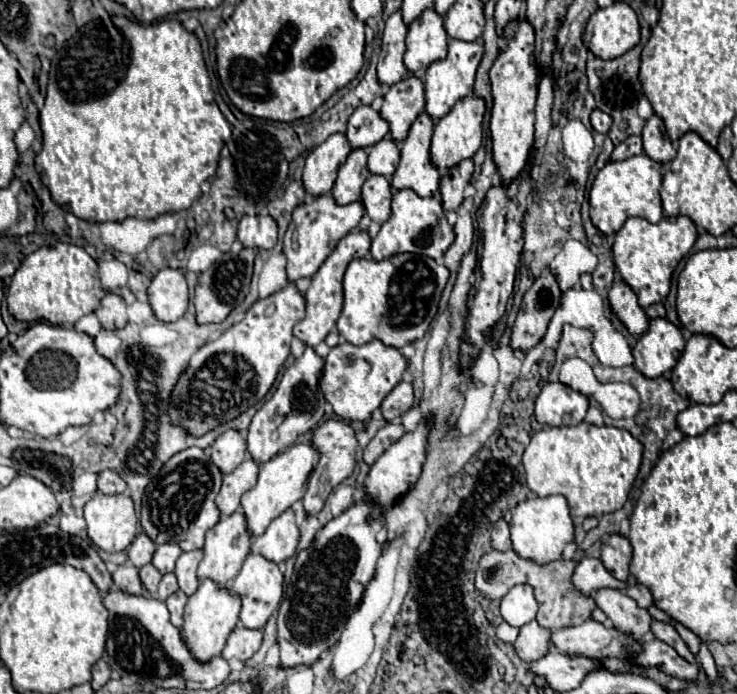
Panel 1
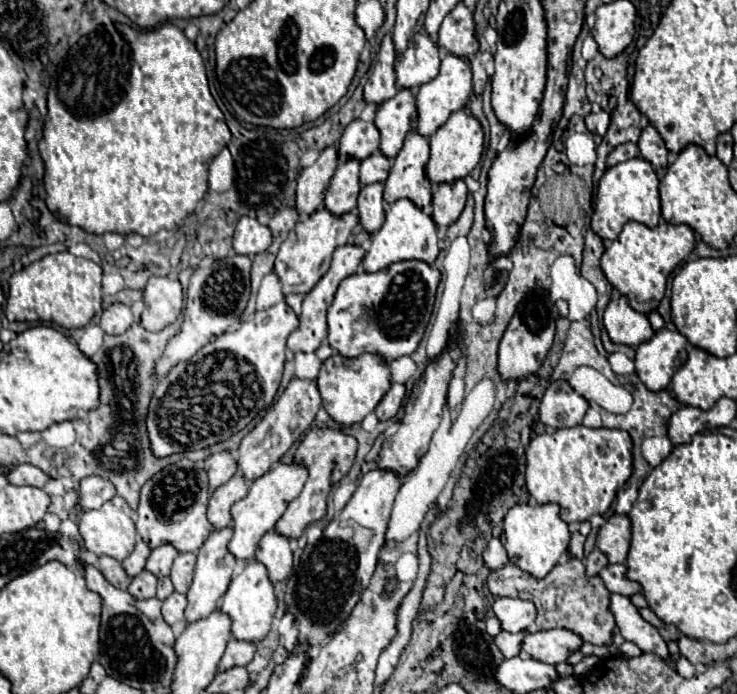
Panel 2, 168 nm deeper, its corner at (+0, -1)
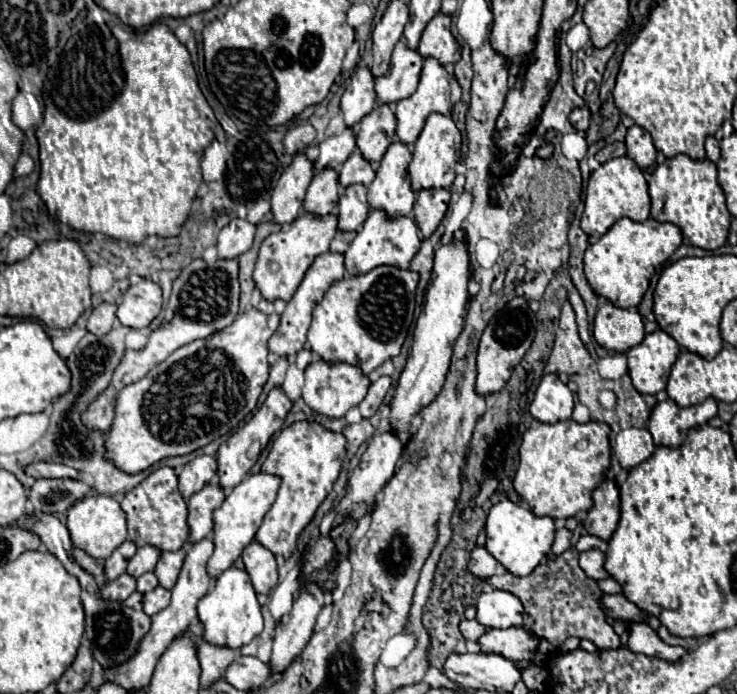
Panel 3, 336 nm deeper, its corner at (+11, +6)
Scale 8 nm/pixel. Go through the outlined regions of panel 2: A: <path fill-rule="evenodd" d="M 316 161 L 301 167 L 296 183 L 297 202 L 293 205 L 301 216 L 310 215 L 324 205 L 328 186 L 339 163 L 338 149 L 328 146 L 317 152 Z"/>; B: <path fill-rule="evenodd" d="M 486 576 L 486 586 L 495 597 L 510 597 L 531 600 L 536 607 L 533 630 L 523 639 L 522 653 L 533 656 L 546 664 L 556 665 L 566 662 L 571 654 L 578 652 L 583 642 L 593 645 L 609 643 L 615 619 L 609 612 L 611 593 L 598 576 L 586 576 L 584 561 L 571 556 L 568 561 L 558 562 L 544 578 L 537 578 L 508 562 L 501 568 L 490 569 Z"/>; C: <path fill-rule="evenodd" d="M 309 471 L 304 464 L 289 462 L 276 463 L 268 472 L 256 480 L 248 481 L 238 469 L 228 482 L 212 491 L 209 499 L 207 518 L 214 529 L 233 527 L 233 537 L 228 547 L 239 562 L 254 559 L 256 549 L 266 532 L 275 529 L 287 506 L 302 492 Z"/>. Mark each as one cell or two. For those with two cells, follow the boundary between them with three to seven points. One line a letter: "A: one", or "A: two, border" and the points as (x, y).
A: one
B: two, border (533, 630), (568, 628), (584, 641)
C: two, border (250, 481), (248, 492), (230, 508), (232, 526)

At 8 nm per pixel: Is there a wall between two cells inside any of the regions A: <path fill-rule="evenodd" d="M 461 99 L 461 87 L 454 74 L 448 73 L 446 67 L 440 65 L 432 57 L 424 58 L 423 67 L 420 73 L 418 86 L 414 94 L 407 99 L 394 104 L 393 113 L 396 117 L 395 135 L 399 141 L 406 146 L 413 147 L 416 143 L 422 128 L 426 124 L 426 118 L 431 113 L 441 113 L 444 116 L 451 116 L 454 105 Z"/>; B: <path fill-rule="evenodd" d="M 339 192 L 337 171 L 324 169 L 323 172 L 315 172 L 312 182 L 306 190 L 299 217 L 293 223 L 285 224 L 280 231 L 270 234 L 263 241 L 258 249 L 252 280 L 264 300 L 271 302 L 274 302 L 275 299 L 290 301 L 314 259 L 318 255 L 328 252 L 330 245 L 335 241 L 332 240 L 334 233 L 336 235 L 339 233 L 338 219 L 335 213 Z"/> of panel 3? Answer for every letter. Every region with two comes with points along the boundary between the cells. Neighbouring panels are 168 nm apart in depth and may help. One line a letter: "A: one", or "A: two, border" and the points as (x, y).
A: one
B: two, border (302, 211), (311, 212), (316, 215), (334, 213)

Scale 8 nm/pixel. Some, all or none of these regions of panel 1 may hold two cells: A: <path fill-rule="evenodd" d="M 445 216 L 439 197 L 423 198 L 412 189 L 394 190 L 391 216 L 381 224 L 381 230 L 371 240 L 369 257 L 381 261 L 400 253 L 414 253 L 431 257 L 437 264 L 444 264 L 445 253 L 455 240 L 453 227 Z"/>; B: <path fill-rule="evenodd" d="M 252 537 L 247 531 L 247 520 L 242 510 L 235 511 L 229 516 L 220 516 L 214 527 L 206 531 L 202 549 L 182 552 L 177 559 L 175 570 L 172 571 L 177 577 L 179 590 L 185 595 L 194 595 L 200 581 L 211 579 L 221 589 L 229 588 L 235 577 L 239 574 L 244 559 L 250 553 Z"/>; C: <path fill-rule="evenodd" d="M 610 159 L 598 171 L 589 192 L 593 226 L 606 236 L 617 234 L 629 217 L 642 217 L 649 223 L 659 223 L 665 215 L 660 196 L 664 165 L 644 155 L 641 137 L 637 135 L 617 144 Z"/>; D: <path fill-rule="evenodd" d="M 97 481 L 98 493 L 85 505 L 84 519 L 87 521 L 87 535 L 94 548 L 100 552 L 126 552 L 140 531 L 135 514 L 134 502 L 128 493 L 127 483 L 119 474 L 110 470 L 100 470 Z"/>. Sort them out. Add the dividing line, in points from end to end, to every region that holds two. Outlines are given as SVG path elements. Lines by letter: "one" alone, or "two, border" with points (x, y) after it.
A: one
B: two, border (202, 549), (202, 558), (196, 570), (196, 576), (199, 581)
C: two, border (643, 154), (635, 154), (621, 160), (609, 160)
D: two, border (98, 492), (105, 494), (127, 493)

